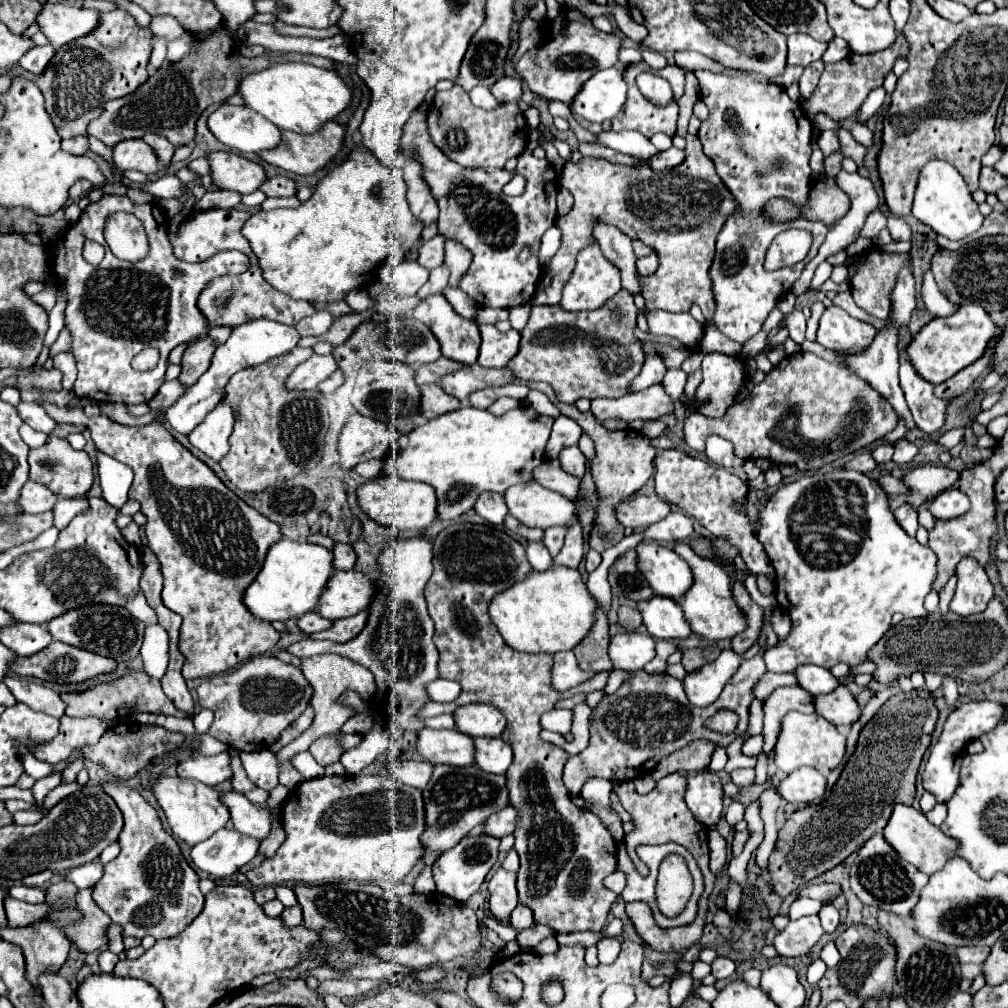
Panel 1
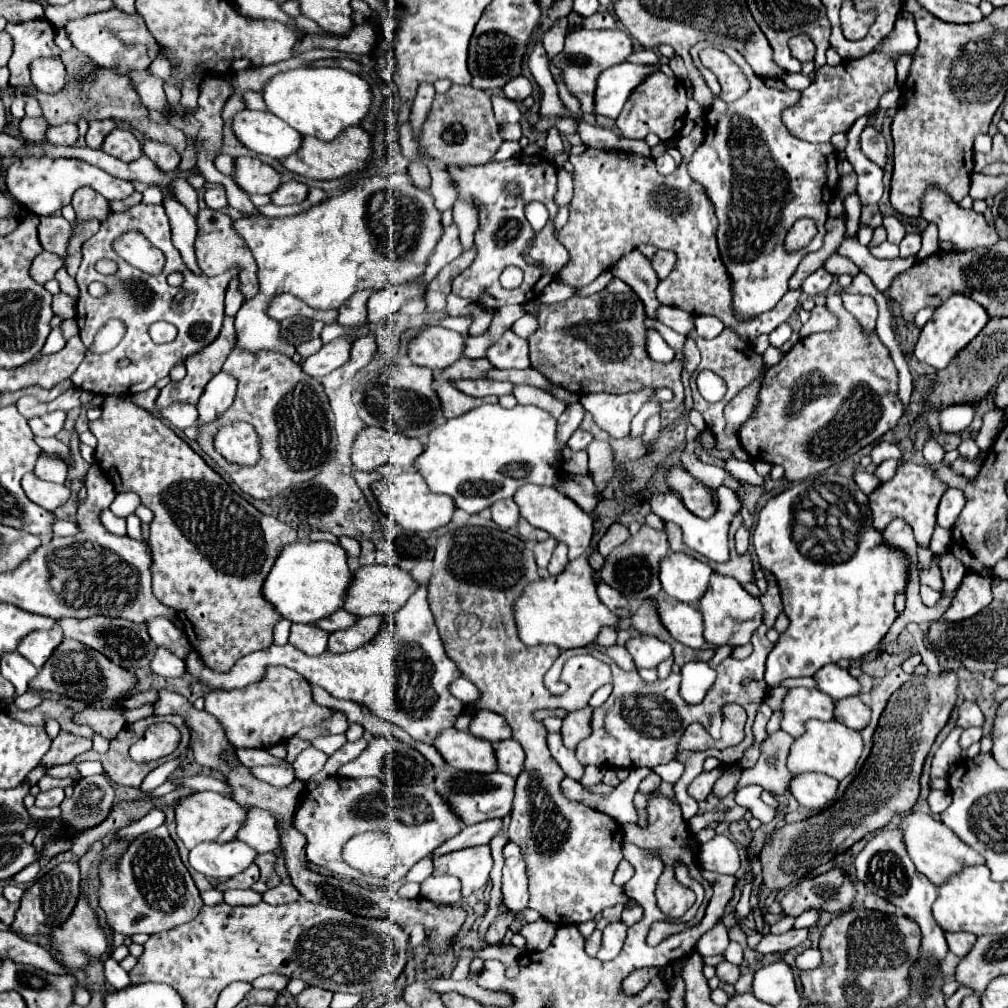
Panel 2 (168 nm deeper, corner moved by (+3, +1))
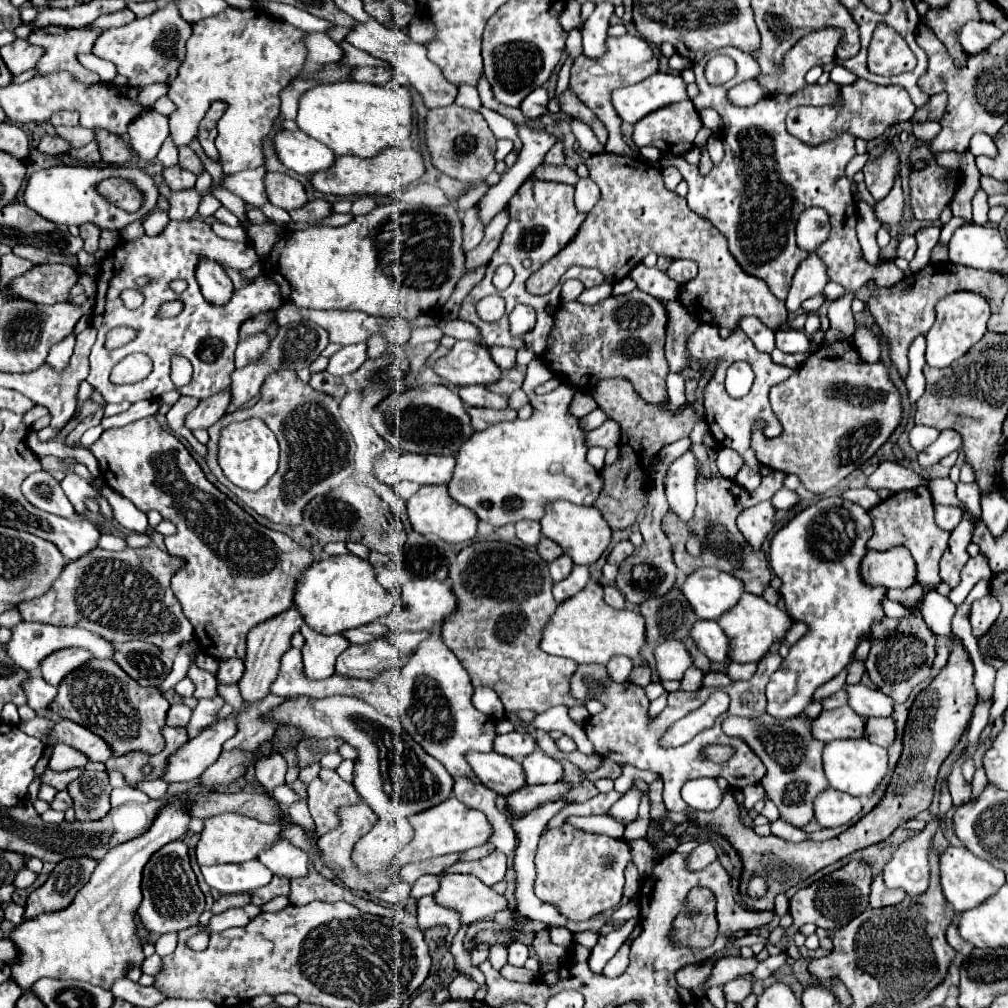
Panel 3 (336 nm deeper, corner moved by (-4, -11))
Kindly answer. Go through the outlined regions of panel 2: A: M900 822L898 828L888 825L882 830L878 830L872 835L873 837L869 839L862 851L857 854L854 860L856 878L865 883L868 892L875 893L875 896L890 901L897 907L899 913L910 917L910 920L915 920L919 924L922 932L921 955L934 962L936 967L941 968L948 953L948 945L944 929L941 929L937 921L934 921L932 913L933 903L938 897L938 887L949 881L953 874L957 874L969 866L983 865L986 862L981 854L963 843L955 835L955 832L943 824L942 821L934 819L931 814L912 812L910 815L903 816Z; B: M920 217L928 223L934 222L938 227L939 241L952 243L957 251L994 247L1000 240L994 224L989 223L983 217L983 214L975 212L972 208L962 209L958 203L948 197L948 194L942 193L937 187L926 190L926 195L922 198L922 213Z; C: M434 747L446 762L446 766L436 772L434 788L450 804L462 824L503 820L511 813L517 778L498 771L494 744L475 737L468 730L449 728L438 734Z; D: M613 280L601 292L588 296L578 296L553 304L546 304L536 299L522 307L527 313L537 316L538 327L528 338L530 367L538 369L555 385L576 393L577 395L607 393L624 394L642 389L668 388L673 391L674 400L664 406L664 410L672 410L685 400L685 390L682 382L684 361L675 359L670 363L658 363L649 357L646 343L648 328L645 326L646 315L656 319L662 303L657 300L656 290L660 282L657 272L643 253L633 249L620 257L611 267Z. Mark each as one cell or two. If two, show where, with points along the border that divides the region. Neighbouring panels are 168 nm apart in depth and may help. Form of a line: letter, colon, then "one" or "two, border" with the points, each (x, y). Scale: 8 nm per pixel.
A: two, border (897, 829), (901, 832), (904, 847), (914, 867), (937, 888)
B: one
C: two, border (446, 766), (449, 765), (472, 772), (492, 772), (497, 770)
D: two, border (614, 278), (620, 278), (636, 294), (644, 306), (646, 314)

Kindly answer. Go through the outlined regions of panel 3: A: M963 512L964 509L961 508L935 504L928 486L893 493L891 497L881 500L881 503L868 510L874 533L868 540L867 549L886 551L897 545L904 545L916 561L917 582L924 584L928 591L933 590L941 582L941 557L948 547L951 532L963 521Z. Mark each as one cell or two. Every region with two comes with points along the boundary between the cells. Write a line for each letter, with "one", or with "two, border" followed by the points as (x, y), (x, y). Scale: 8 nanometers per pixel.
A: two, border (935, 504), (935, 522), (950, 532)

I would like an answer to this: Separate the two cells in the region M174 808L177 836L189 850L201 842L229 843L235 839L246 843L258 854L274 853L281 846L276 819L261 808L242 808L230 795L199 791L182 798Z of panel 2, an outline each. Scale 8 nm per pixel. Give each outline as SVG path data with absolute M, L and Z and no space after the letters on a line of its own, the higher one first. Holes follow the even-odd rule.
M210 790L192 793L192 795L178 801L174 808L177 836L189 850L201 842L229 843L235 840L247 817L246 808L238 805L230 795Z
M246 808L247 817L236 839L258 854L274 853L281 846L276 819L261 808Z

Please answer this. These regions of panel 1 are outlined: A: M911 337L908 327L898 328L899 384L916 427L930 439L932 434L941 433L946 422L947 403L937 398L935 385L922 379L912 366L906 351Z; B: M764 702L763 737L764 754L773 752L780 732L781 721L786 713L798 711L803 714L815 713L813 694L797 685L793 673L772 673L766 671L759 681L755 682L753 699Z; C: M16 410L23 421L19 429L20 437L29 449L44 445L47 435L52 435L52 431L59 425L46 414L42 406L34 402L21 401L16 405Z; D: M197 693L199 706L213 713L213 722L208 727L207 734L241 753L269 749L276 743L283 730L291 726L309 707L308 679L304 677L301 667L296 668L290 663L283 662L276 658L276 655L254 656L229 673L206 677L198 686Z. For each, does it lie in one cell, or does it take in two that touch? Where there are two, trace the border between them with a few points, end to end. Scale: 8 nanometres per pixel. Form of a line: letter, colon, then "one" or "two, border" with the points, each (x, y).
A: one
B: two, border (796, 685), (776, 687), (763, 701)
C: two, border (23, 423), (27, 423), (46, 435)
D: one

